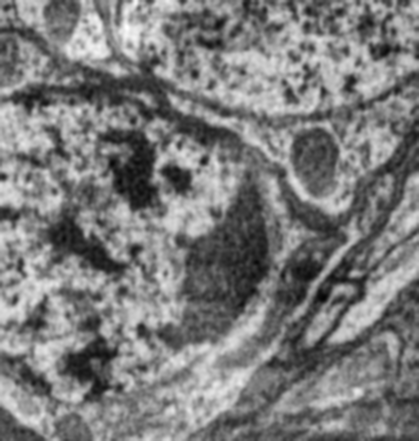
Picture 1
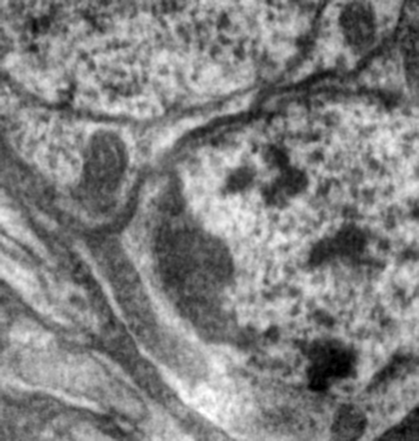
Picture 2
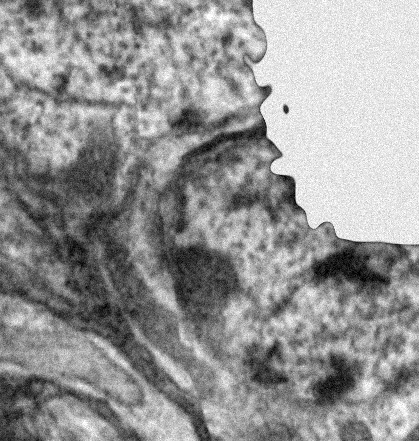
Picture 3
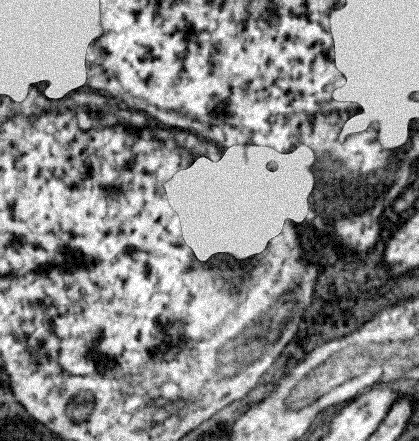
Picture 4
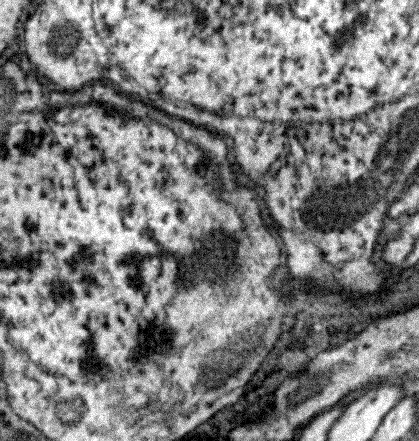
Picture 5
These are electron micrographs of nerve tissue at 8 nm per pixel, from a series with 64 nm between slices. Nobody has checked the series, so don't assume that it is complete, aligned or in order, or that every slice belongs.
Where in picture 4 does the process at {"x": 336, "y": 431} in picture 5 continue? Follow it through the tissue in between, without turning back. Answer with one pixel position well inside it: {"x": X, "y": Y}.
{"x": 355, "y": 422}

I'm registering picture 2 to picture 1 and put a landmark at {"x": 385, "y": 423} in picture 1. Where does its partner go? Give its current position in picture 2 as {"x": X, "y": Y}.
{"x": 33, "y": 423}

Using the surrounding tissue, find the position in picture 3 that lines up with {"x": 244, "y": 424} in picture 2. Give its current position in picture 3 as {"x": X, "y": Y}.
{"x": 249, "y": 440}

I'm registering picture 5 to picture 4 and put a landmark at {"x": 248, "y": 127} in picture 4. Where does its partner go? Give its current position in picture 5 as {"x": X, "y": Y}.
{"x": 259, "y": 118}

